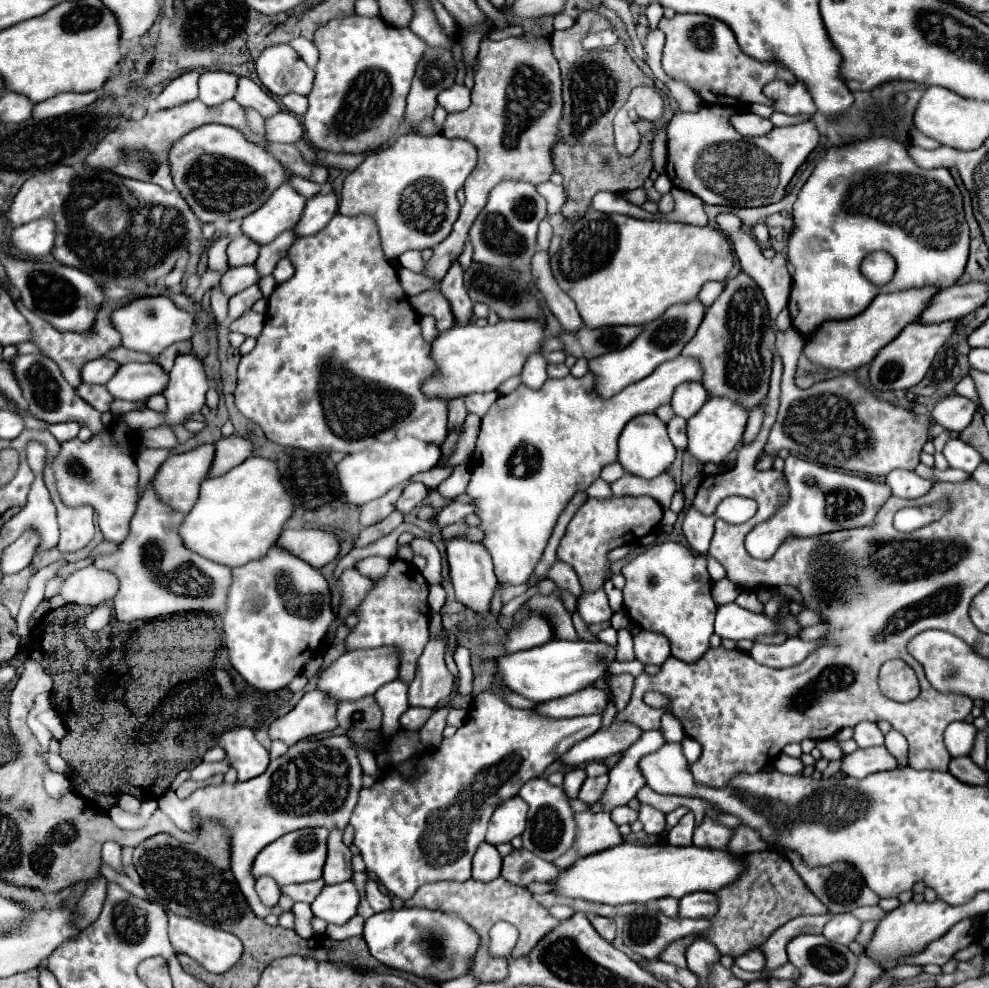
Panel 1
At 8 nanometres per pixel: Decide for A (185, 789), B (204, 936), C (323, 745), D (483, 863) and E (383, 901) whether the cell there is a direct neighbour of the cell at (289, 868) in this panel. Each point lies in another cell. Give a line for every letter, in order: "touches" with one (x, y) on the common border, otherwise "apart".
A: apart
B: apart
C: touches (280, 837)
D: apart
E: apart

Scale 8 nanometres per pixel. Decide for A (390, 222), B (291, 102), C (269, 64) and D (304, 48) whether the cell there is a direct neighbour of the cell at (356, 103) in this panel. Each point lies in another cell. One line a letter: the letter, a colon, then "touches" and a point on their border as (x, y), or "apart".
A: touches (391, 139)
B: touches (307, 107)
C: touches (312, 82)
D: touches (318, 52)

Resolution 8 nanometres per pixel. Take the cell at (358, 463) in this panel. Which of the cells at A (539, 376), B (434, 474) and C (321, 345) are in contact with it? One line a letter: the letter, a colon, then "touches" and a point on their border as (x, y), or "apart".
A: apart
B: touches (423, 471)
C: touches (395, 439)

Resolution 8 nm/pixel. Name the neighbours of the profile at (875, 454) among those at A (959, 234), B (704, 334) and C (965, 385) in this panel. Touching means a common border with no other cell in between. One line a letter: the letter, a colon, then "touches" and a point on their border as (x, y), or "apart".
A: touches (798, 330)
B: touches (774, 336)
C: apart

